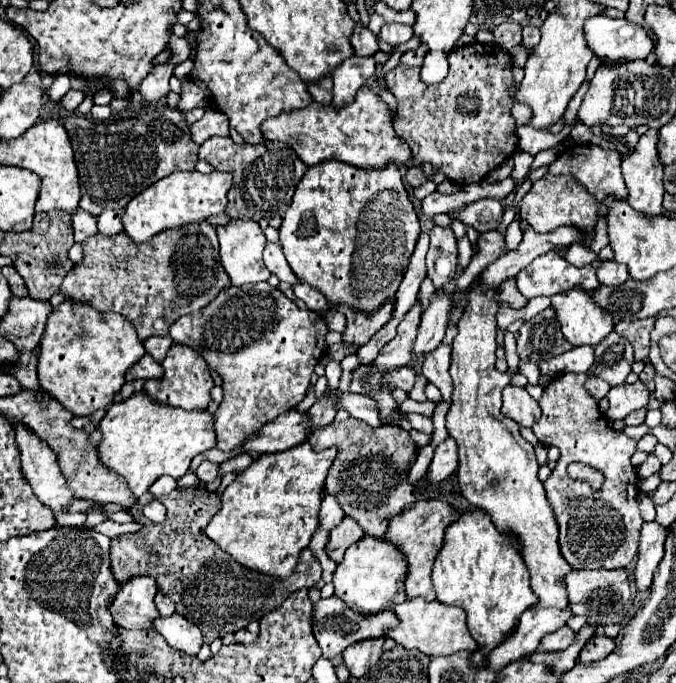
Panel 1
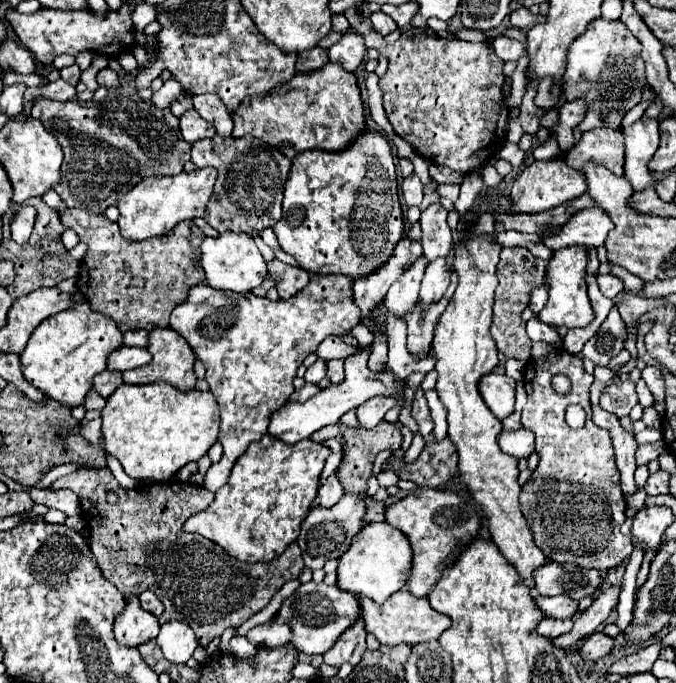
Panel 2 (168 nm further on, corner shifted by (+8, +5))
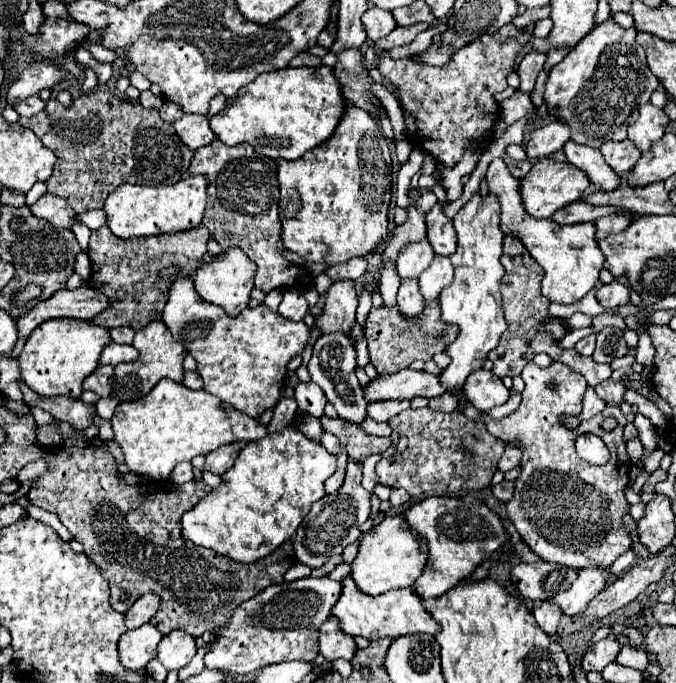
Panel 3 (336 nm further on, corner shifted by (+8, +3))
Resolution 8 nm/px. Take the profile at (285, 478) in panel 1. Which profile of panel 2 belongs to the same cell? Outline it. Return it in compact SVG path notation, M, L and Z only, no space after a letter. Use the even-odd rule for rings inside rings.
M270 434L252 442L236 460L228 482L216 492L214 502L184 522L184 532L200 534L222 546L242 562L270 562L298 538L302 518L308 514L330 450L318 442L286 444Z

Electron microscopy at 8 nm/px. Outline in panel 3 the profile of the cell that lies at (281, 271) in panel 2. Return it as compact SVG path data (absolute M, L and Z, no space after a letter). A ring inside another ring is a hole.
M284 290L284 300L282 304L278 306L278 312L286 318L292 318L292 320L302 320L304 314L308 312L308 302L302 294L302 290Z

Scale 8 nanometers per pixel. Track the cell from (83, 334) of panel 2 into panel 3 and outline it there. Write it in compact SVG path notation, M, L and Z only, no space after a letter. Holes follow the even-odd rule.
M48 320L40 324L24 344L18 358L22 380L42 396L80 398L84 378L100 364L100 354L112 338L106 328L86 320Z

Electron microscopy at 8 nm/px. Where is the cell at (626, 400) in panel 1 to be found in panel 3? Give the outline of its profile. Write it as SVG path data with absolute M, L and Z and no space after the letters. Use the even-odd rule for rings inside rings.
M608 378L608 380L604 380L602 384L598 384L594 390L596 390L596 394L598 394L608 406L620 406L620 404L624 402L624 392L626 392L626 388L624 388L624 384L622 384L620 380Z

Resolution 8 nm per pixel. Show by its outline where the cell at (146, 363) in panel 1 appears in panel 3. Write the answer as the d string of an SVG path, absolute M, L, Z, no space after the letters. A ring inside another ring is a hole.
M110 342L102 350L102 358L100 358L102 364L110 364L110 366L116 366L120 362L134 362L134 360L138 360L138 350L134 346L124 346L116 342Z

